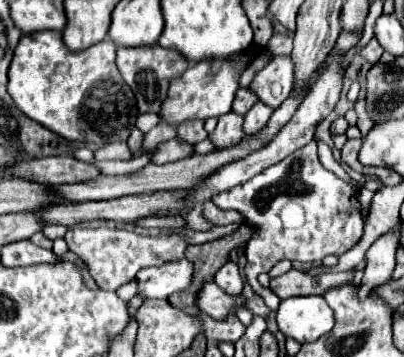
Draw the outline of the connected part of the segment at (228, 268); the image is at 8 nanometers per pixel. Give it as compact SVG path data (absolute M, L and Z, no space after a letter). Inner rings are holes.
M227 261L217 273L215 273L215 283L219 287L223 287L229 293L241 293L243 290L243 279L239 275L239 267L235 261Z

